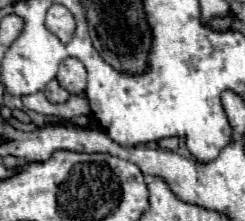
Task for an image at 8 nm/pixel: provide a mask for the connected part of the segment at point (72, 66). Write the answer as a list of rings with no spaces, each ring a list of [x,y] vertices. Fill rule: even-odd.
[[[66,58],[60,68],[56,80],[62,88],[66,88],[70,94],[82,94],[86,88],[86,68],[76,58]]]

